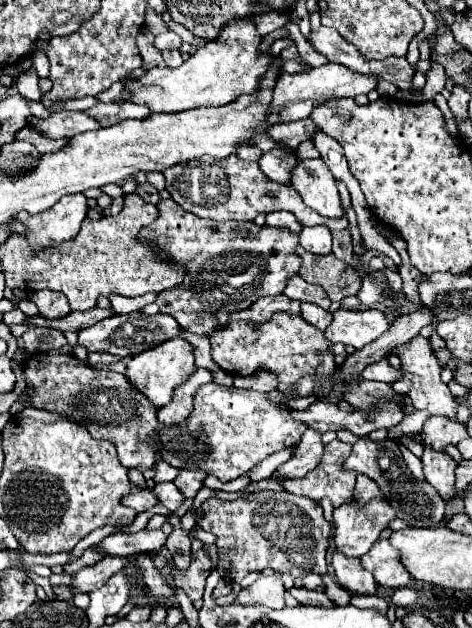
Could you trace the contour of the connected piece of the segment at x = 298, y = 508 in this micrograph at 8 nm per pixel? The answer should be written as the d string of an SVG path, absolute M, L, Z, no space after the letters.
M244 497L236 501L220 501L206 499L202 503L204 517L200 519L200 527L218 537L218 571L224 579L240 583L252 571L274 569L274 573L288 573L292 577L304 577L308 571L318 575L326 573L326 549L330 523L322 515L320 503L312 499L300 499L296 503L276 501L272 497Z

